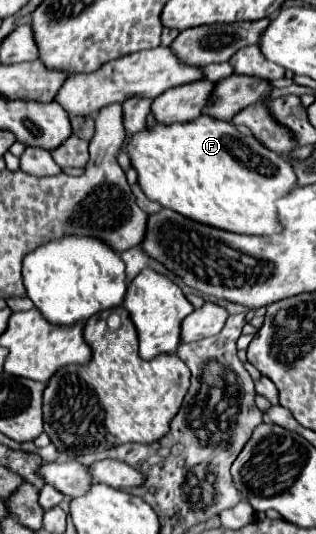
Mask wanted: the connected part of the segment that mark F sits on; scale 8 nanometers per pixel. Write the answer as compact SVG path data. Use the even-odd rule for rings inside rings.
M204 115L190 123L156 123L154 127L136 133L126 147L126 153L130 155L130 161L138 171L138 183L150 201L156 201L162 207L172 209L202 225L238 235L274 235L282 231L276 201L286 197L286 193L290 193L296 185L294 169L274 151L262 147L252 135L238 133L232 123L216 121Z

